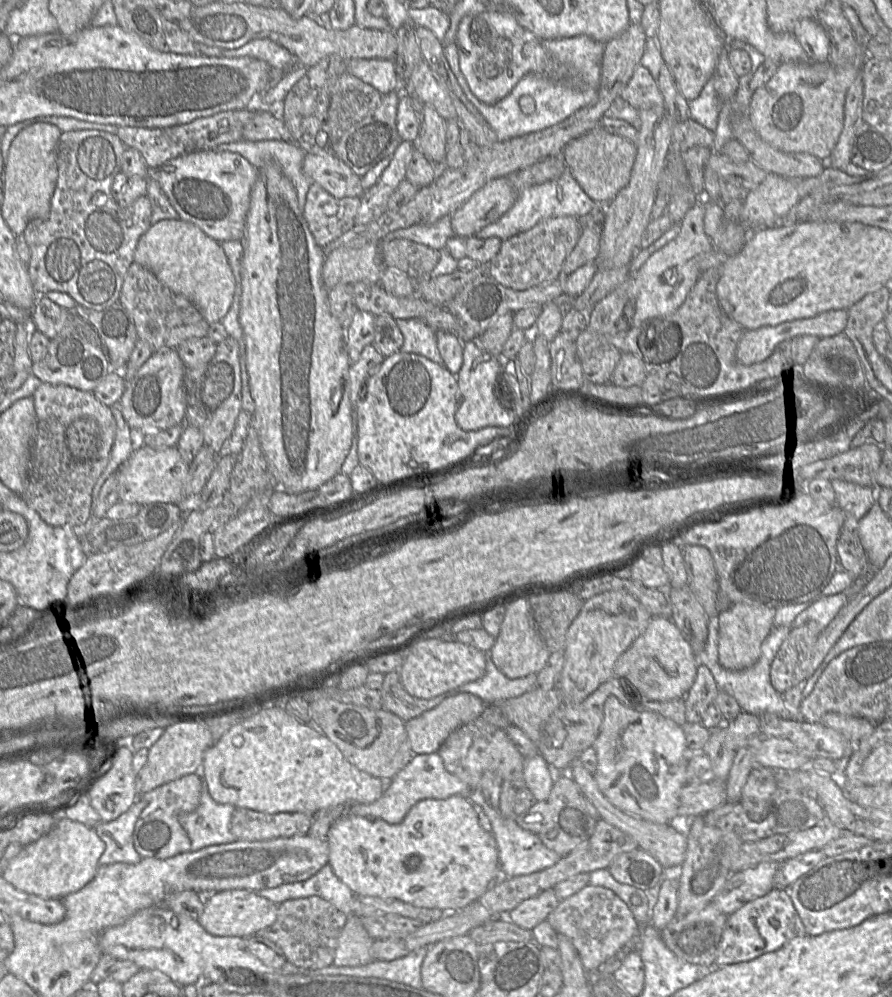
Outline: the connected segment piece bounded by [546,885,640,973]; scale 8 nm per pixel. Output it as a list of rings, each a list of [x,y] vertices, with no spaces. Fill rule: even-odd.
[[[587,885],[560,902],[546,921],[557,934],[565,935],[571,940],[587,973],[596,973],[607,961],[625,954],[626,948],[638,935],[640,928],[619,896],[608,888],[595,885]]]

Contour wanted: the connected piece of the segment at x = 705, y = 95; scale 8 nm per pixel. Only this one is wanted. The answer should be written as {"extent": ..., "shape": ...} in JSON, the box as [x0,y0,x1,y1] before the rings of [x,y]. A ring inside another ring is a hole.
{"extent":[689,78,722,133],"shape":[[[711,78],[700,95],[689,101],[689,111],[693,120],[715,133],[722,103],[719,100],[714,84],[715,79]]]}

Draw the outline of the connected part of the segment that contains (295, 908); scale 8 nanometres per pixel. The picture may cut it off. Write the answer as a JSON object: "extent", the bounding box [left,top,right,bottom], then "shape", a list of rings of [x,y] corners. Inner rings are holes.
{"extent":[255,896,348,971],"shape":[[[319,896],[288,900],[278,905],[275,922],[255,935],[265,938],[283,951],[287,962],[309,971],[325,968],[333,963],[339,937],[348,916]]]}

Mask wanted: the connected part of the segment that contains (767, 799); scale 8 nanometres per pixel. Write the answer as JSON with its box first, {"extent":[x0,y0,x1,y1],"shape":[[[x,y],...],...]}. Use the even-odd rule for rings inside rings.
{"extent":[740,765,778,821],"shape":[[[755,765],[742,788],[740,802],[754,821],[761,821],[768,814],[773,795],[778,788],[775,771]]]}

